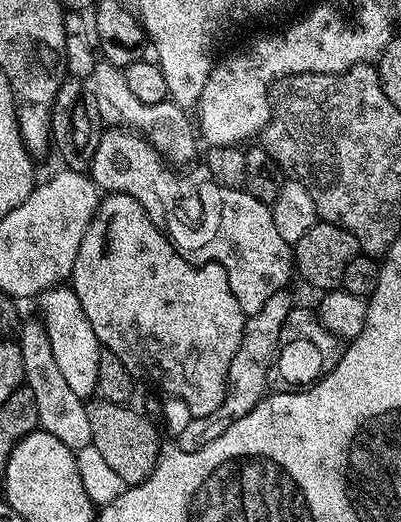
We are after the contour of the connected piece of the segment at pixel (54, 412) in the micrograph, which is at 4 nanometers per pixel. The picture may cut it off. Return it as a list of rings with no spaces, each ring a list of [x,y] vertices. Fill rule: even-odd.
[[[37,319],[28,321],[23,326],[22,333],[16,336],[16,343],[20,346],[20,358],[24,358],[25,387],[30,388],[36,398],[36,414],[41,431],[52,434],[52,438],[60,438],[60,442],[64,442],[64,446],[75,450],[91,447],[92,426],[88,426],[88,414],[83,397],[72,394],[67,380],[60,374],[60,370],[56,366],[56,358],[52,355],[52,348],[48,346],[48,334],[44,330],[44,326]]]

